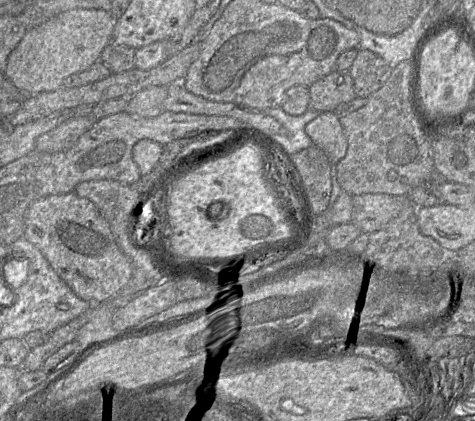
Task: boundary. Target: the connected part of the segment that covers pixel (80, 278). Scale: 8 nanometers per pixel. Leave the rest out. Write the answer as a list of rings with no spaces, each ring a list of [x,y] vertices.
[[[74,191],[36,200],[25,212],[23,237],[35,245],[54,271],[80,298],[90,303],[107,302],[132,276],[132,263],[117,245],[110,226],[98,207]]]

